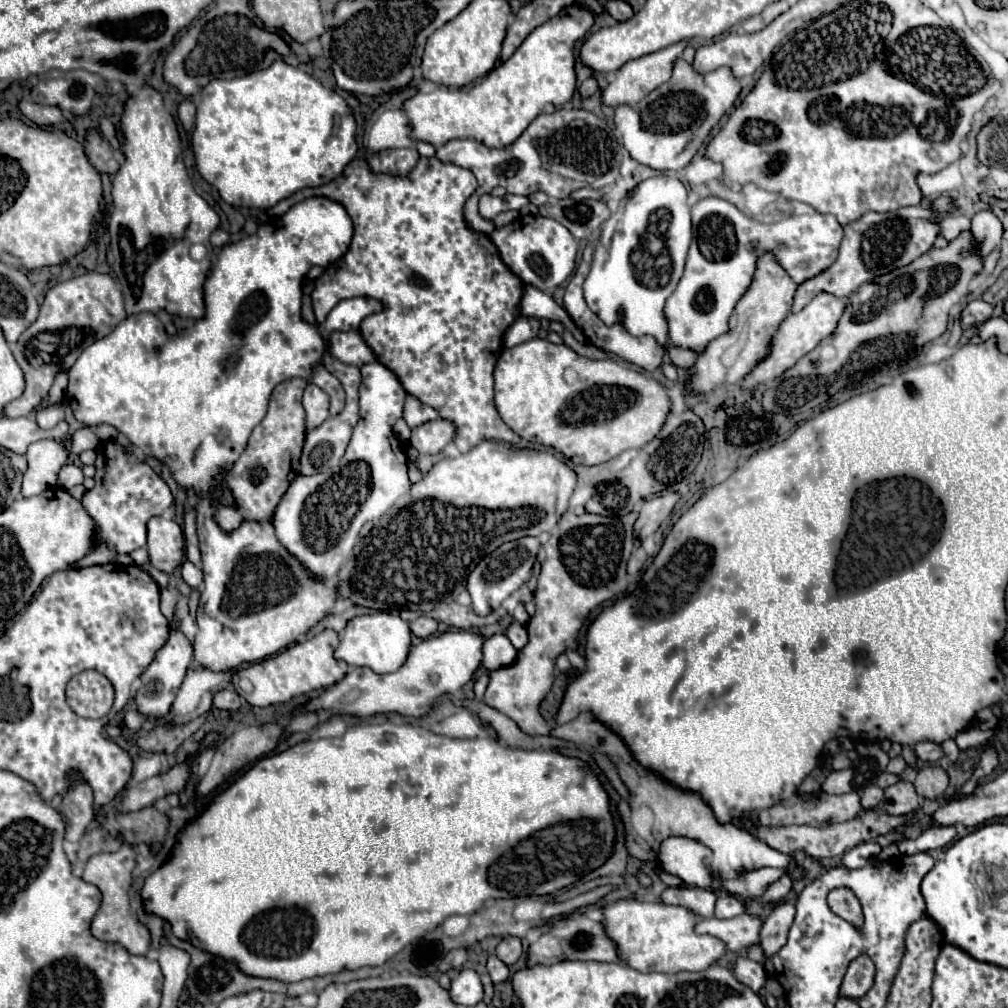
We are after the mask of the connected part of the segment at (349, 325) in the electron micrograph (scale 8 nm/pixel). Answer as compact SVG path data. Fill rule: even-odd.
M354 297L340 301L326 317L324 323L318 325L318 331L324 339L330 337L332 331L352 331L358 329L362 319L370 313L380 313L384 307L380 301L370 297Z

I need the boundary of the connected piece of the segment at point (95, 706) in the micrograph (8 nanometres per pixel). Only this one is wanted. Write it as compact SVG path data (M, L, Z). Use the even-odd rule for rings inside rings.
M87 670L70 679L66 685L66 701L76 715L100 719L114 703L114 689L104 675Z

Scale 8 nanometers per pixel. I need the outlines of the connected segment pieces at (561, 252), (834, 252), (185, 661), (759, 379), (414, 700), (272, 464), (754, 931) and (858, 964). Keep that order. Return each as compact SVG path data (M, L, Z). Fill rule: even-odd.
M524 215L500 229L494 229L490 237L500 251L500 259L510 267L510 271L516 273L526 285L538 287L540 291L562 285L576 267L576 241L570 231L566 231L566 227L554 219L542 215Z
M708 197L692 205L692 231L694 239L684 275L666 301L666 321L670 343L682 349L692 349L698 355L710 341L728 331L728 319L738 299L748 289L756 259L764 251L772 251L778 259L794 259L794 263L790 263L790 277L800 285L836 261L844 237L834 215L814 213L788 217L776 225L762 225L718 197Z
M170 625L170 637L168 637L166 645L162 649L158 649L154 661L142 673L144 687L140 687L136 691L136 705L138 705L140 713L144 713L148 717L164 717L170 711L170 707L174 703L174 695L178 693L178 687L182 685L182 679L188 671L188 665L192 663L192 657L194 657L192 641L176 625Z
M820 293L816 295L800 313L792 313L788 315L778 331L772 335L772 341L770 341L770 351L766 355L766 359L762 359L744 379L742 379L742 389L756 389L758 385L770 381L770 379L776 379L780 377L784 371L788 371L790 367L794 367L806 353L810 353L824 337L828 337L834 329L836 329L836 323L840 319L844 311L844 303L830 295L830 293Z
M446 631L438 637L424 639L410 647L410 655L398 671L378 675L368 667L356 667L324 695L308 701L304 711L350 713L358 717L396 711L402 715L420 717L434 705L440 695L456 693L472 679L478 665L482 663L482 643L484 639L480 635L468 631Z
M288 379L282 381L270 399L270 407L266 417L254 427L248 447L240 455L240 459L232 465L226 483L236 497L238 509L236 513L218 513L216 519L224 531L232 531L240 527L246 519L268 519L272 517L276 505L282 495L290 487L292 479L298 475L300 453L304 445L304 409L302 409L302 393L308 385L306 379Z
M742 913L732 919L700 919L696 923L698 933L708 933L718 939L722 939L728 947L728 951L742 951L746 947L752 947L758 943L762 921L758 915Z
M860 955L850 963L840 987L840 995L850 999L862 997L872 987L872 983L874 983L874 963L868 955Z

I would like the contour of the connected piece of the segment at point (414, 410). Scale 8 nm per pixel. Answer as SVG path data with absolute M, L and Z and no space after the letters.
M412 395L406 397L406 405L404 405L404 421L408 423L410 429L428 423L432 419L438 419L438 413L432 407L422 405L418 399L414 399Z

